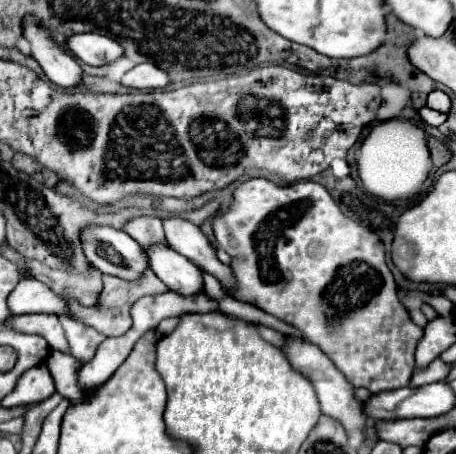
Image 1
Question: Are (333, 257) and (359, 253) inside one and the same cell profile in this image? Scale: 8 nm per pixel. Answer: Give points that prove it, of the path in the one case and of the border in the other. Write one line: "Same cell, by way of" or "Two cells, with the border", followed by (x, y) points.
Same cell, by way of (346, 256)

